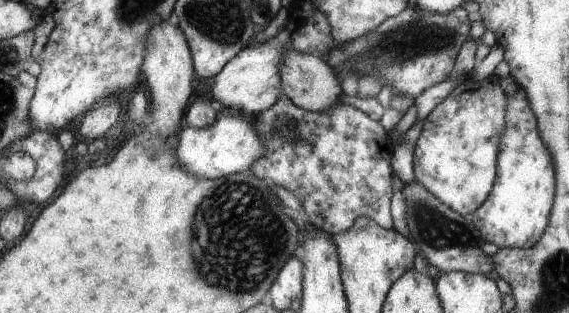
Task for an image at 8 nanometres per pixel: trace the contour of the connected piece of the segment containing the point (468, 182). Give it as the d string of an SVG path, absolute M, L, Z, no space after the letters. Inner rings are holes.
M495 74L480 81L470 76L424 118L424 129L414 148L415 178L425 185L431 194L460 215L469 216L479 209L493 188L501 153L501 140L507 132L506 107L509 102L509 85L502 82Z

